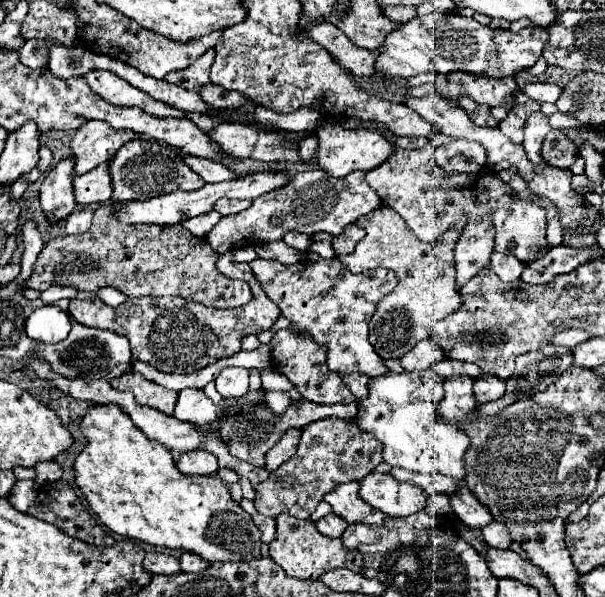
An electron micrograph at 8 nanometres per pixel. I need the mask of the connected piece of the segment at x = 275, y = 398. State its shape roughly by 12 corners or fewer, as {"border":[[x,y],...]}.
{"border":[[265,392],[267,406],[281,416],[291,404],[287,392]]}

